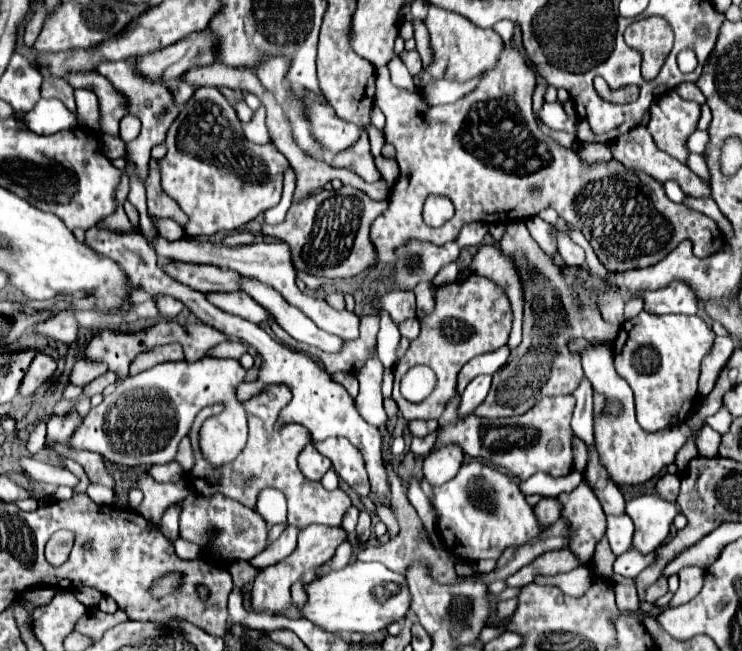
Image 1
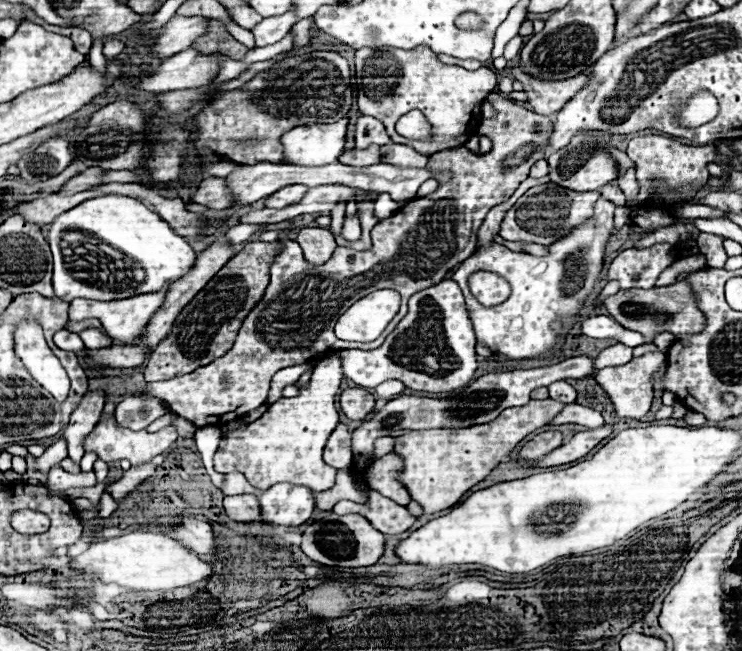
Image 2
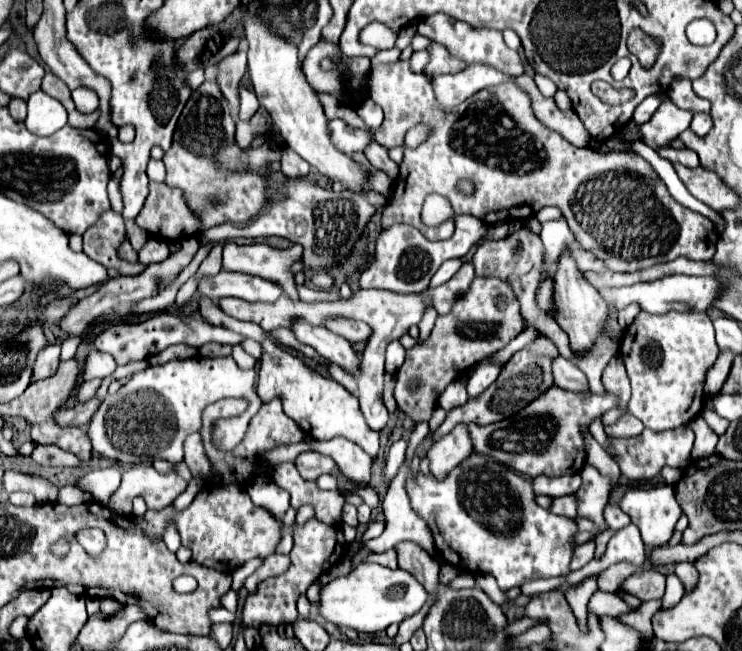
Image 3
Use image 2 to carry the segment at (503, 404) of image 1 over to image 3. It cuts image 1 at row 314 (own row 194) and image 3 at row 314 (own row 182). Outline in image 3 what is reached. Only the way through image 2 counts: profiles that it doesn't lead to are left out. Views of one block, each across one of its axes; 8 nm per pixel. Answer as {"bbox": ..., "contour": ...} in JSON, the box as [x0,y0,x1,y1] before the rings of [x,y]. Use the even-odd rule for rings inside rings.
{"bbox":[536,276,554,316],"contour":[[[550,276],[542,282],[542,286],[538,286],[538,290],[536,290],[536,304],[538,304],[540,310],[546,310],[550,316],[554,316],[554,314],[552,314],[554,290],[552,290],[552,278],[550,278]]]}

